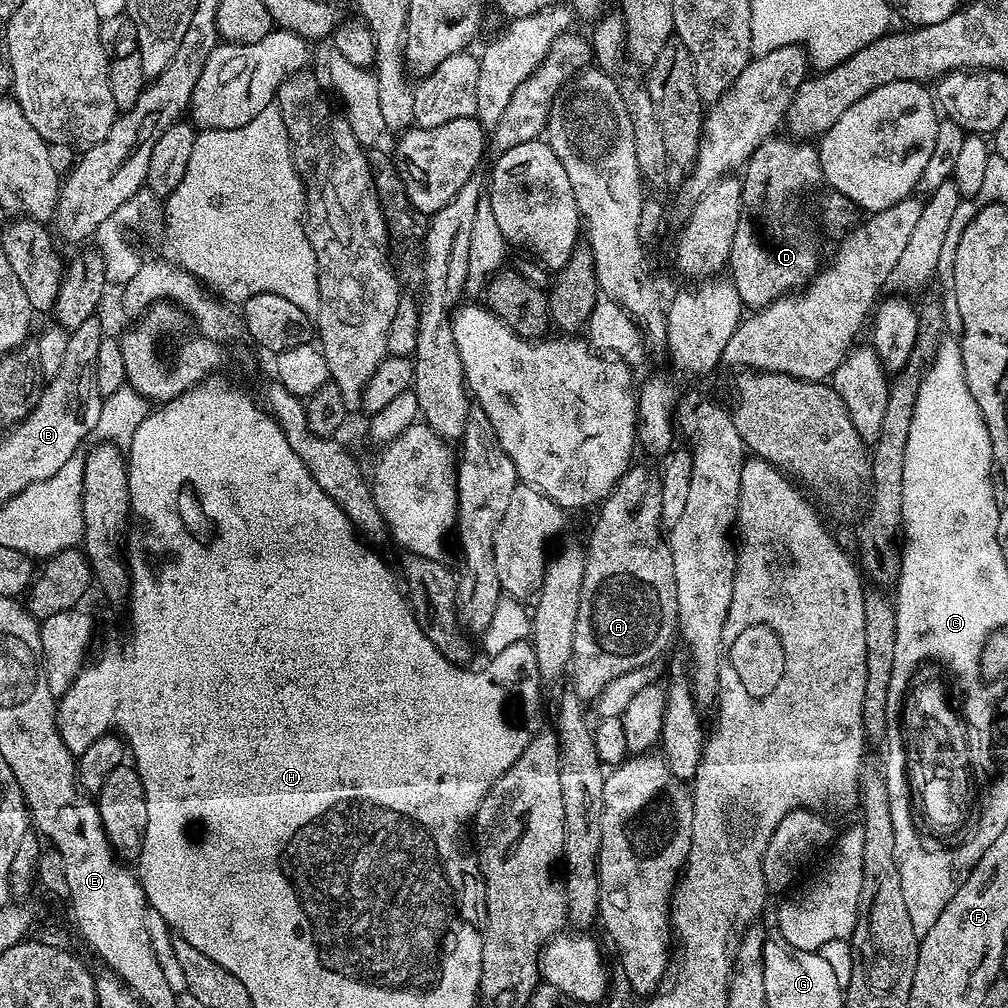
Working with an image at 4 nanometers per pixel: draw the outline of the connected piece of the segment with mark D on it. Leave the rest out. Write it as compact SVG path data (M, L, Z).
M780 134L763 140L742 168L740 203L747 207L749 204L756 212L741 211L727 271L738 290L741 305L748 310L762 310L775 300L803 289L821 263L819 238L804 226L795 212L796 199L816 179L821 179L820 152L807 139L792 139L796 140L787 140Z

